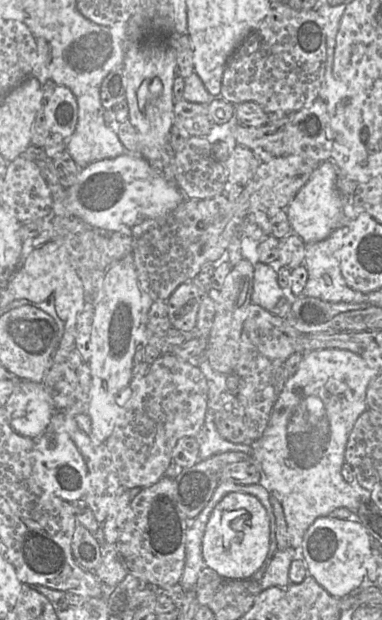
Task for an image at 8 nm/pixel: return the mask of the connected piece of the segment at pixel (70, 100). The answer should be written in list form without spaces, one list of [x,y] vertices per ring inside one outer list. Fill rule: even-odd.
[[[56,87],[46,105],[45,116],[52,134],[60,134],[64,139],[74,134],[78,123],[78,103],[69,88]]]

